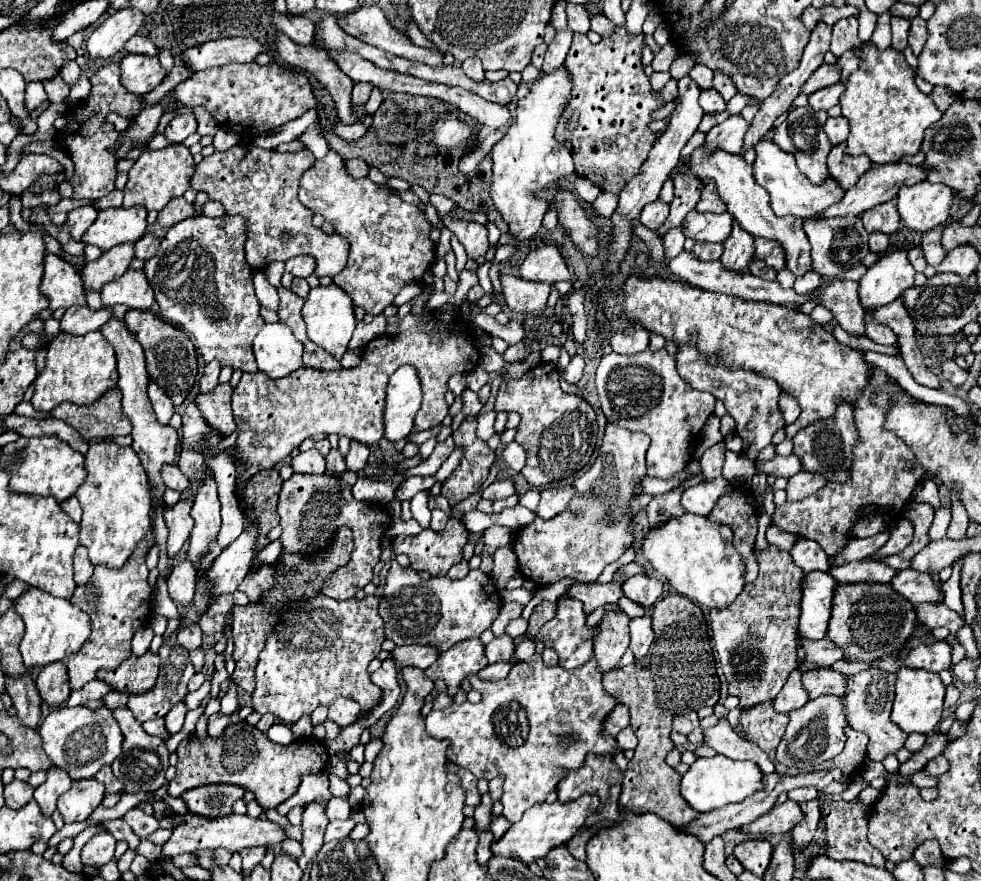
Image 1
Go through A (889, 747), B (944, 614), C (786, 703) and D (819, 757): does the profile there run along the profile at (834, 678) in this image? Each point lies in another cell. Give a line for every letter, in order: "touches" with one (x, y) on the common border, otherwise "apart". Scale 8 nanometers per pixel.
A: touches (844, 685)
B: apart
C: touches (802, 686)
D: touches (825, 694)

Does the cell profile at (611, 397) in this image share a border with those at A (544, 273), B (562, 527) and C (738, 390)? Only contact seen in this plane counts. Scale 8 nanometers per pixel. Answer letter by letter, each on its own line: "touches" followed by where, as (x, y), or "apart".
A: apart
B: touches (640, 432)
C: touches (689, 384)

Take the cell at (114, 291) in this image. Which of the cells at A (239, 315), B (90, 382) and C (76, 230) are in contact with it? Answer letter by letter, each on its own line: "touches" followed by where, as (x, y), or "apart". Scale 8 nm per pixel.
A: touches (149, 284)
B: apart
C: apart

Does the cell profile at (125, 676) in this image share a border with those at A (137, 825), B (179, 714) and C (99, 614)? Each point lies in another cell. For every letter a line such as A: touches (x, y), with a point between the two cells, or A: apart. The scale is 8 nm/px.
A: apart
B: apart
C: touches (112, 669)

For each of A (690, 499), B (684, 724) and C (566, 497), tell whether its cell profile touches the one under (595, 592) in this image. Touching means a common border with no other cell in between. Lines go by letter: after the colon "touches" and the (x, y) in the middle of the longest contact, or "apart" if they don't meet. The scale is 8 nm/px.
A: apart
B: apart
C: apart

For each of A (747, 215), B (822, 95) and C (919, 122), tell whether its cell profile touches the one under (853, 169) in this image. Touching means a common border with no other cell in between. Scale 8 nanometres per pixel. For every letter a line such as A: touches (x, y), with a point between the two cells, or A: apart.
A: apart
B: apart
C: touches (857, 155)

